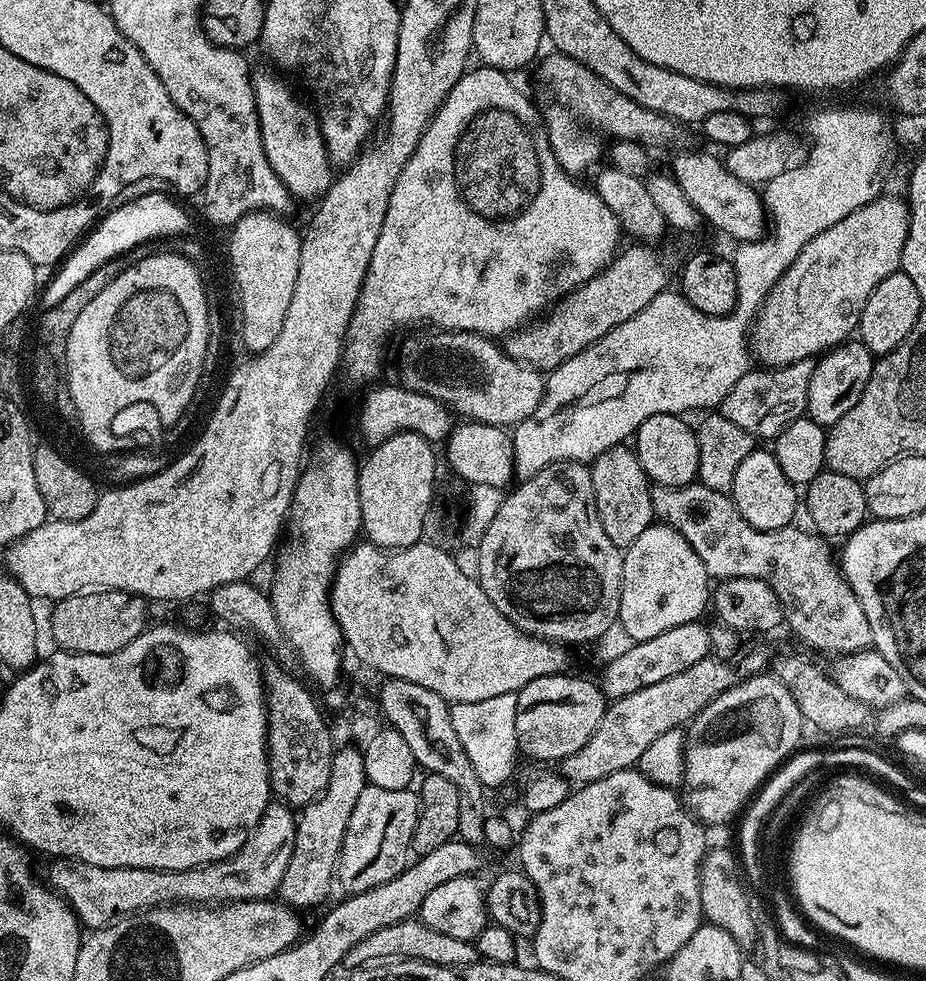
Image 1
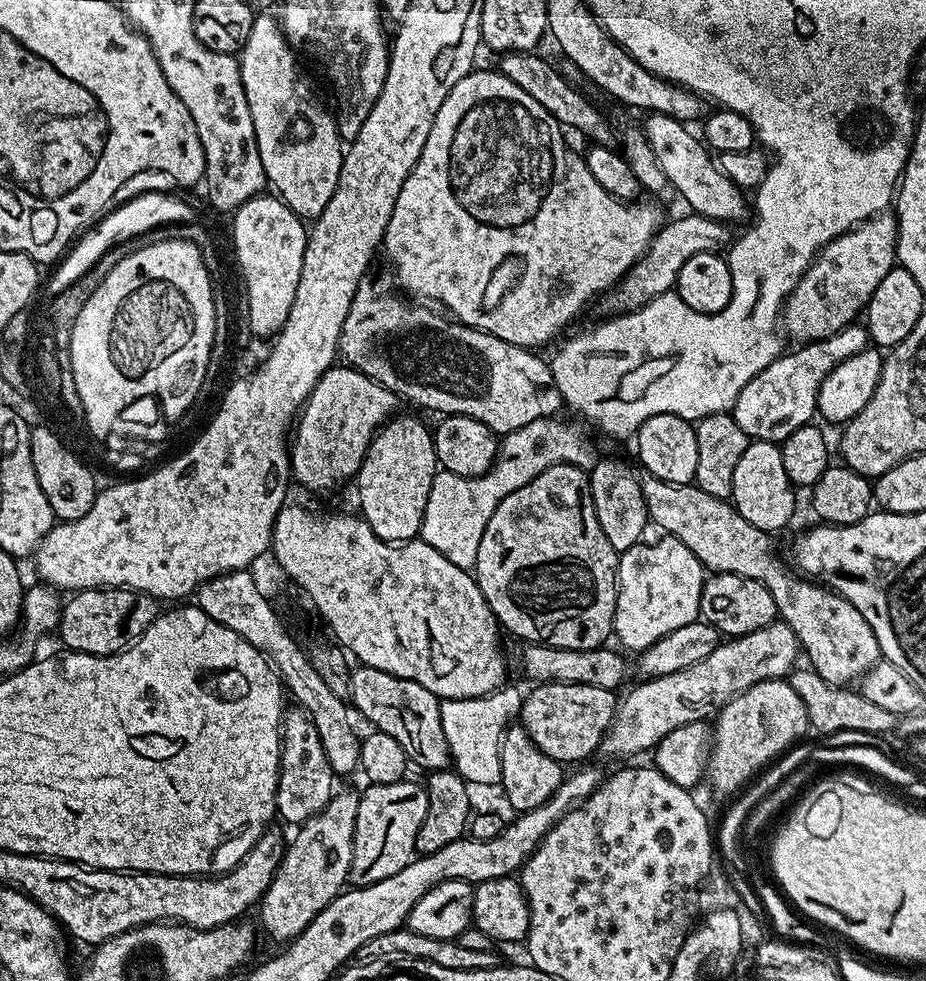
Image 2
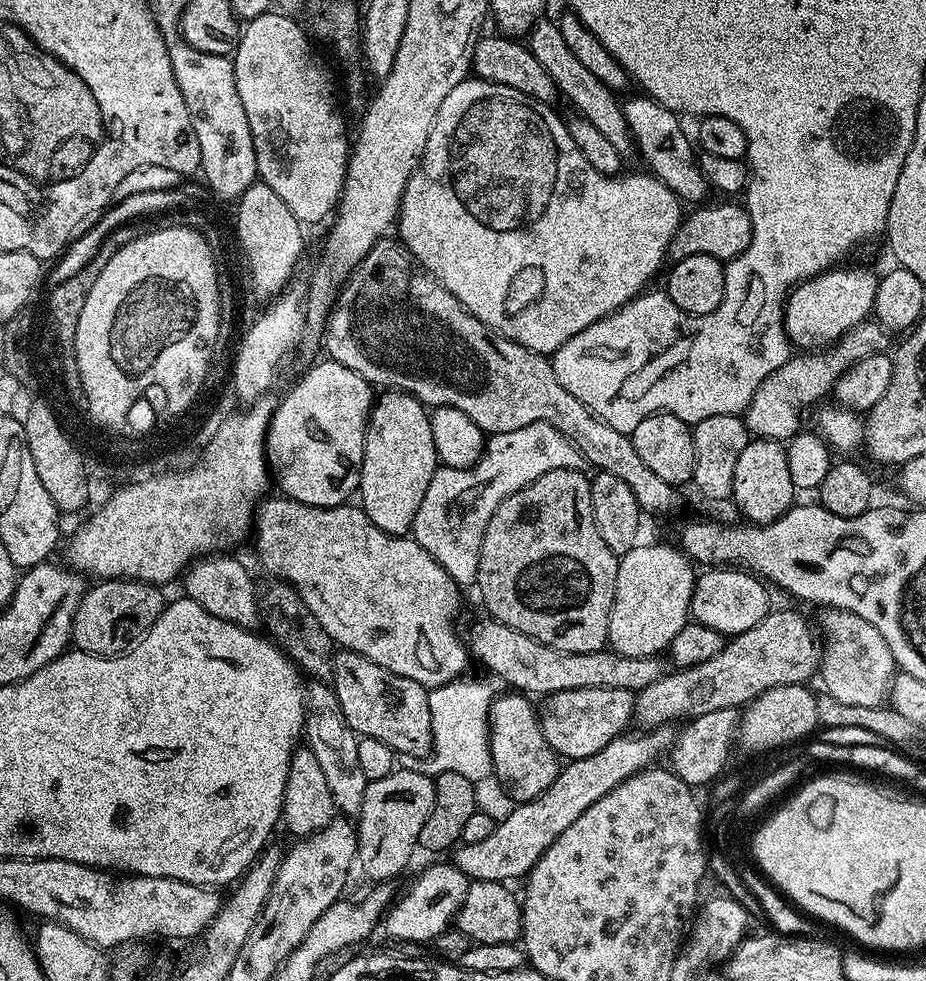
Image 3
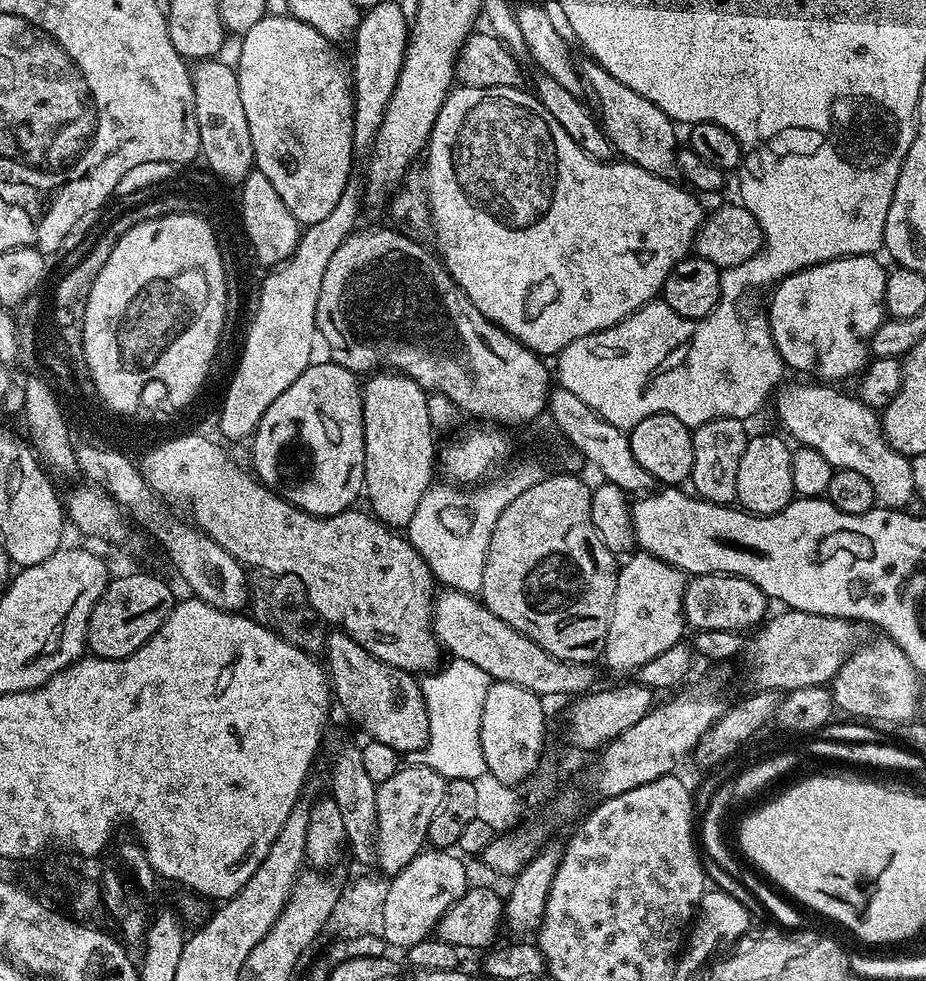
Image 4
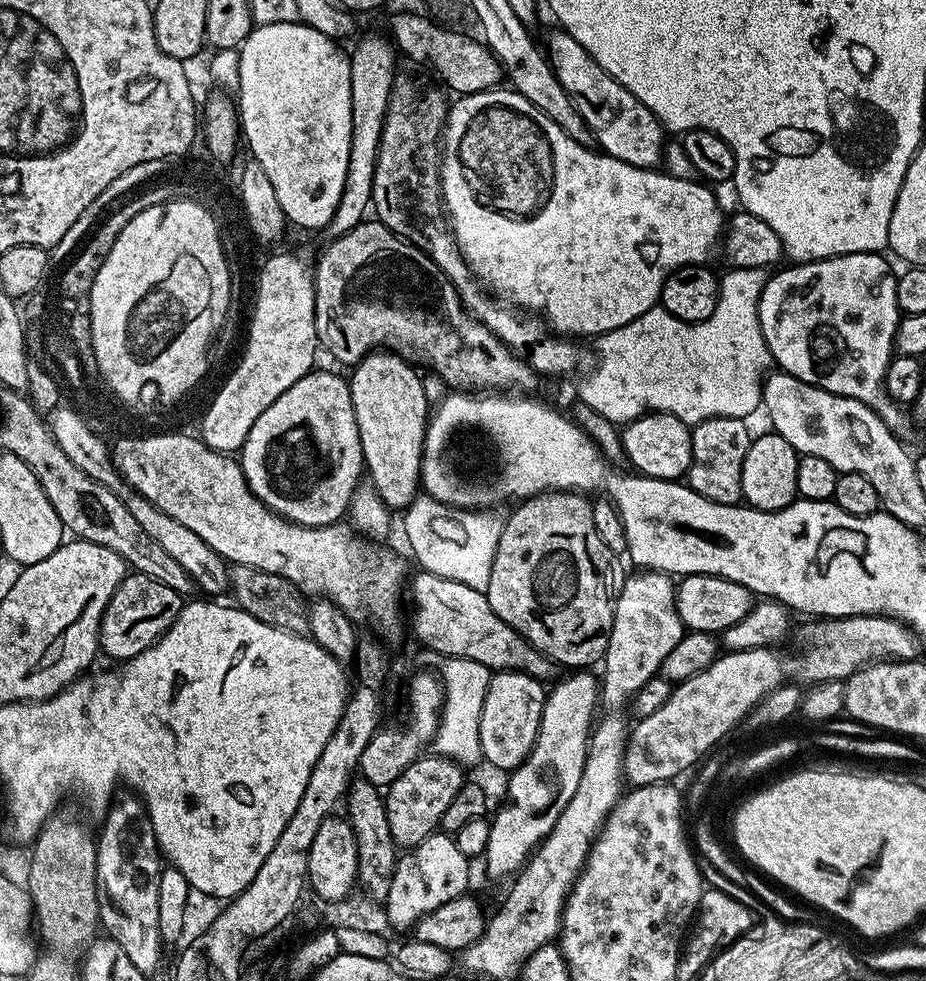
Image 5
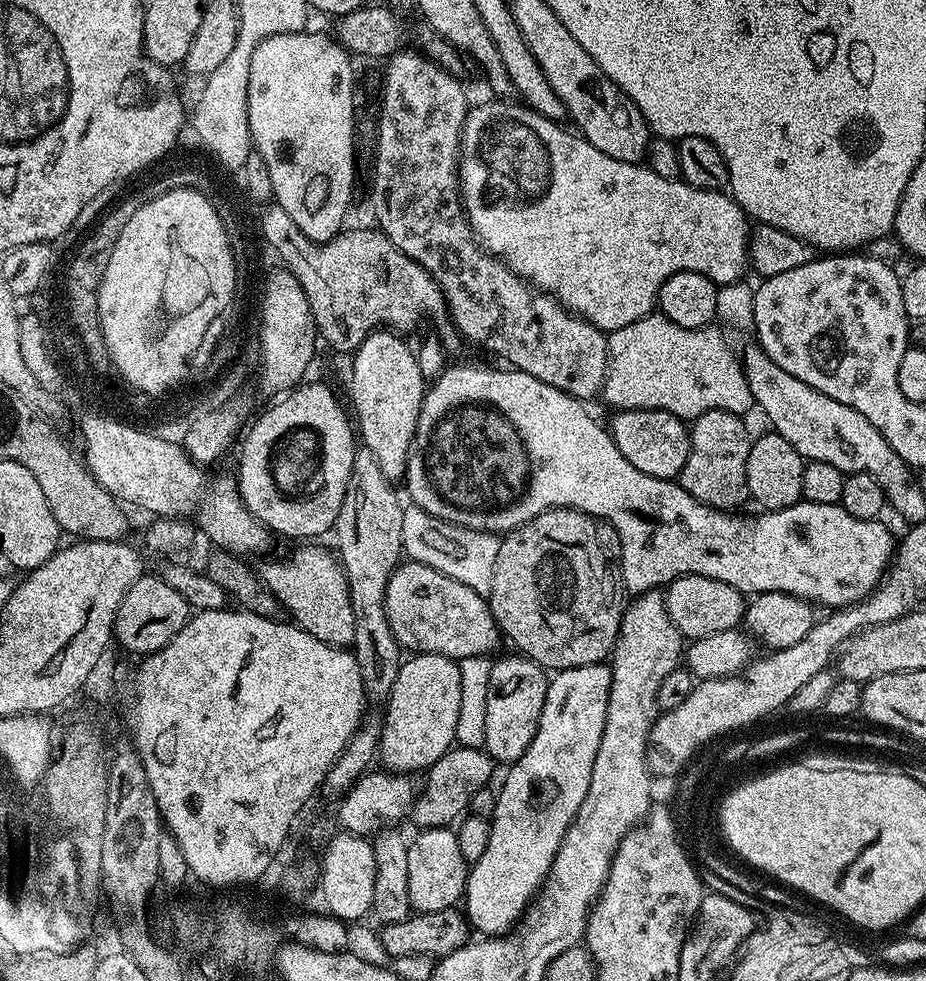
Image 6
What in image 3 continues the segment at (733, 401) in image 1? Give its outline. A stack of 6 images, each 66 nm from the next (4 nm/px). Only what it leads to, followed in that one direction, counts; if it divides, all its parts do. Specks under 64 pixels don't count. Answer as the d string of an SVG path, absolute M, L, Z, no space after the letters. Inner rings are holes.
M875 319L863 320L858 326L846 330L837 338L836 343L823 350L812 350L807 354L793 354L786 362L786 366L778 366L770 378L754 390L754 398L750 398L750 406L742 413L742 419L753 437L762 440L779 440L787 442L801 431L800 415L811 404L817 405L823 401L823 396L835 389L838 378L846 374L862 358L883 356L889 351L888 329L882 327Z

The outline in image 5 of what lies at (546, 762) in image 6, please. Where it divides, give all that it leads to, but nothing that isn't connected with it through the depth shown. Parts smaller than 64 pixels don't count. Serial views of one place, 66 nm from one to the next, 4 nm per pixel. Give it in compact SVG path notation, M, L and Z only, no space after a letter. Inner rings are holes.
M580 670L575 674L568 674L565 680L557 679L547 693L547 700L542 710L541 726L537 732L537 740L533 744L532 752L521 762L508 777L508 795L500 807L495 809L490 823L490 842L486 846L482 860L488 863L488 872L492 876L508 876L519 873L528 863L533 852L540 843L554 830L554 822L566 810L570 798L574 798L574 790L578 790L578 782L582 778L582 770L588 753L588 742L594 727L594 717L598 708L598 680L592 677L588 670Z

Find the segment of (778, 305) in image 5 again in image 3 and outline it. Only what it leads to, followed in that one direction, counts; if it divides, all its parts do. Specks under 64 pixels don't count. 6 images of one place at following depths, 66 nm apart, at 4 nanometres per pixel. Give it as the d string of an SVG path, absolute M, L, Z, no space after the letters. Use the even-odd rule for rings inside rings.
M833 266L797 284L784 301L784 333L800 350L820 350L873 315L877 273L868 268Z

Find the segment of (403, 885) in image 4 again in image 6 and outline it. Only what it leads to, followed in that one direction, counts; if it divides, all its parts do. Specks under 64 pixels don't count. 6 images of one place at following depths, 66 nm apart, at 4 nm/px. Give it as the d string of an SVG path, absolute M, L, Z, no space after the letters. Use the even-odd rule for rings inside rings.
M451 827L425 828L419 835L408 846L406 885L409 887L411 907L416 912L433 912L459 905L464 895L470 864L458 850L455 831Z

